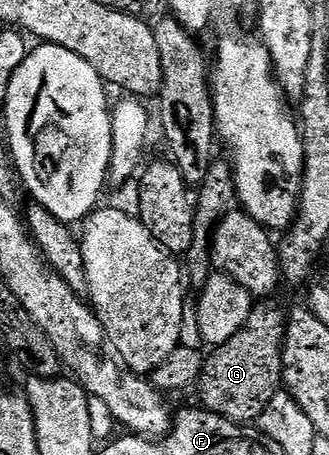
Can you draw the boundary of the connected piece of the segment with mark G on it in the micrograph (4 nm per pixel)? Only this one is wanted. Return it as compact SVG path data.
M260 301L255 304L242 329L230 337L222 346L215 348L204 361L203 371L198 380L200 399L205 411L226 417L231 423L255 424L256 419L270 405L270 397L281 390L284 378L284 332L286 330L286 311L275 307L272 301Z

